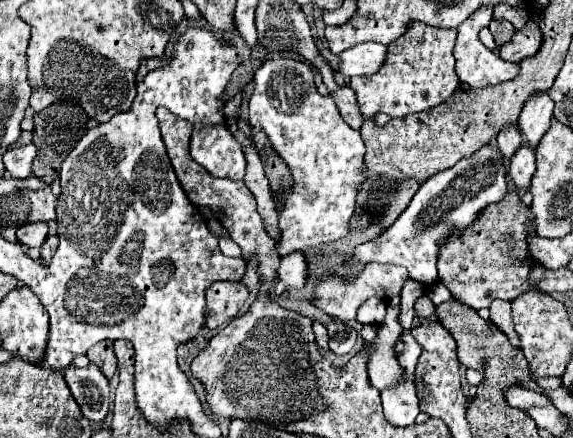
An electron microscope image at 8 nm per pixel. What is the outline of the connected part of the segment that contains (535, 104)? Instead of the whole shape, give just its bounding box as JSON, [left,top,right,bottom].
[517,93,553,149]

